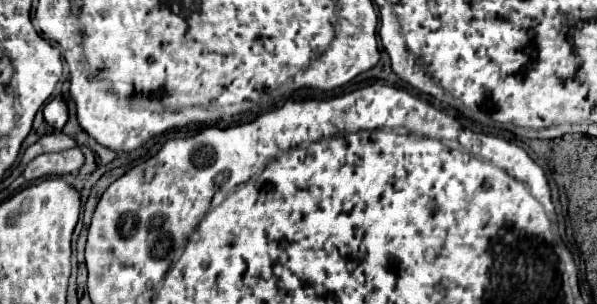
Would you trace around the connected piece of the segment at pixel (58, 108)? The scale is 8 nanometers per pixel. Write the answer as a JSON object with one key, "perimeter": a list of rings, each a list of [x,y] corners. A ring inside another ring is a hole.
{"perimeter":[[[56,95],[46,107],[44,107],[44,119],[56,127],[56,129],[62,129],[68,121],[68,105],[66,101],[62,99],[62,95]]]}

